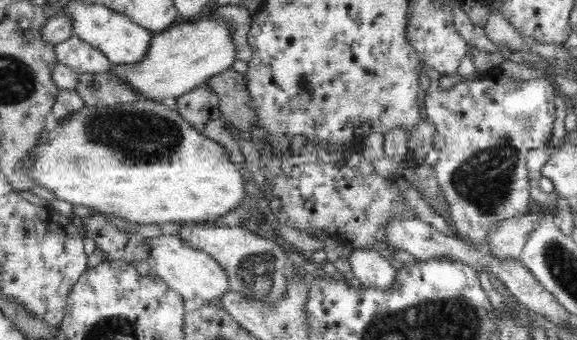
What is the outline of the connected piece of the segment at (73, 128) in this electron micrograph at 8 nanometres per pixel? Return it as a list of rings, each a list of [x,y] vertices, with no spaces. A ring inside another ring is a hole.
[[[156,100],[82,108],[66,122],[54,126],[54,130],[46,130],[34,151],[30,177],[34,177],[38,186],[54,192],[56,198],[72,206],[85,206],[136,224],[216,220],[248,198],[240,166],[233,161],[227,148],[202,134],[175,108]]]

